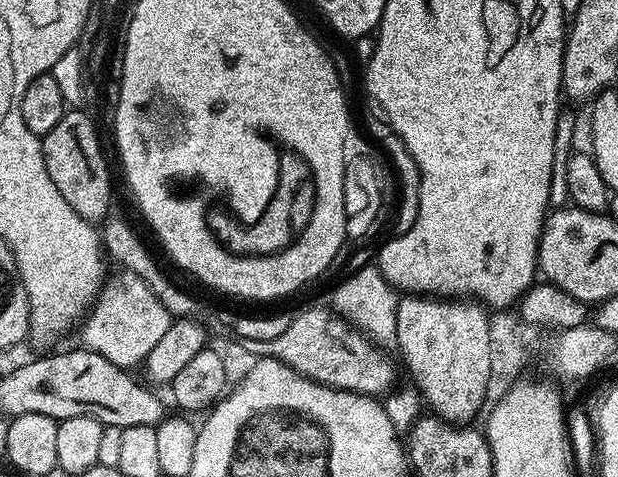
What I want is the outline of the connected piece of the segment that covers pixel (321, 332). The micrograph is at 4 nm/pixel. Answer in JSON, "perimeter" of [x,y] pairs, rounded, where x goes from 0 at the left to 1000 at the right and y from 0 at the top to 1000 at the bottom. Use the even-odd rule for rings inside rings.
{"perimeter":[[[513,639],[508,648],[494,648],[479,667],[469,671],[464,694],[445,702],[437,715],[396,715],[393,727],[403,740],[411,740],[411,751],[443,748],[448,757],[458,757],[471,771],[481,774],[494,790],[515,799],[519,807],[532,807],[537,816],[560,816],[570,824],[586,824],[595,832],[615,834],[628,826],[638,813],[636,797],[642,782],[629,759],[629,748],[621,730],[604,721],[584,692],[563,673],[555,671],[537,646]]]}

